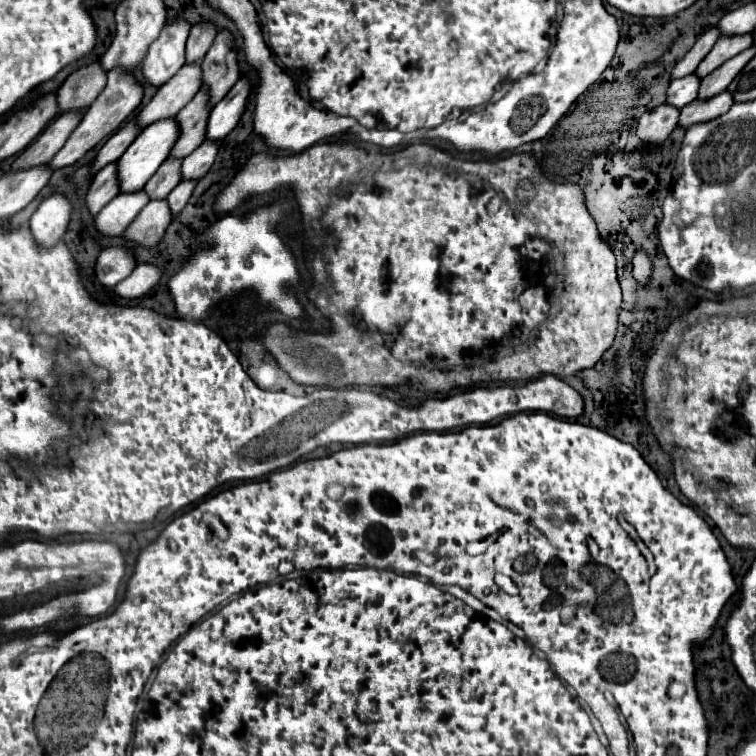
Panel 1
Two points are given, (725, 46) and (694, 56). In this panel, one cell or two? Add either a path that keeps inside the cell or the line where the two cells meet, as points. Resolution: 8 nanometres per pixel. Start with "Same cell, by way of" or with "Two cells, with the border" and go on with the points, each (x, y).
Two cells, with the border (696, 72), (698, 65), (710, 53), (712, 47), (714, 47), (716, 41), (721, 36)

